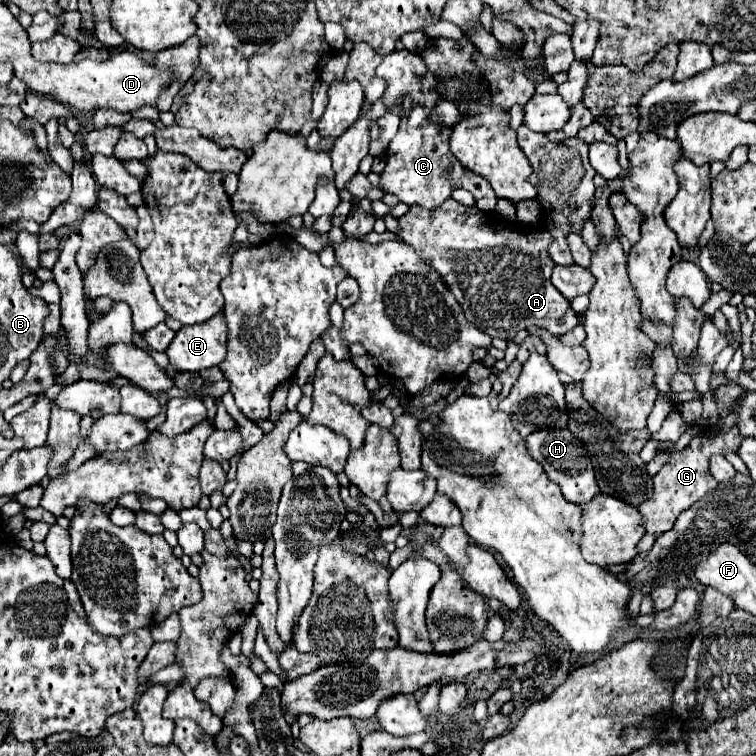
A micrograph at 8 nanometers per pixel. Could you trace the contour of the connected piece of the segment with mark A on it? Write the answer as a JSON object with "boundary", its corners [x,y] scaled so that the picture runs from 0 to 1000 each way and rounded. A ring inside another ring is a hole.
{"boundary":[[[597,261],[583,274],[575,274],[575,276],[546,271],[525,292],[528,292],[528,303],[520,308],[528,313],[528,319],[544,324],[562,345],[567,345],[575,353],[575,358],[586,366],[589,377],[610,403],[618,425],[644,438],[644,443],[673,451],[681,446],[684,438],[702,430],[718,433],[731,443],[745,443],[766,427],[763,417],[755,411],[747,393],[742,393],[742,388],[729,377],[731,345],[724,337],[724,327],[729,324],[729,313],[724,303],[673,298],[673,295],[665,295],[655,282],[647,282],[647,284],[636,282],[631,274],[610,271]]]}

